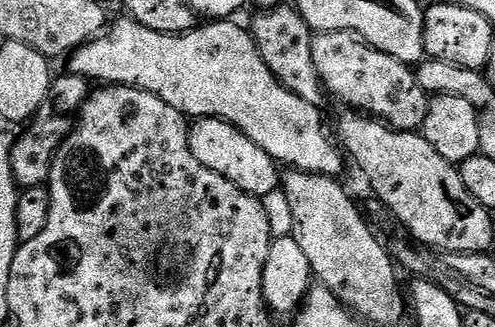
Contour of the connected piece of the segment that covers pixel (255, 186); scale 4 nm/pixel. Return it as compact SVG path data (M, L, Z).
M217 117L193 120L188 130L188 146L190 151L194 151L194 159L198 159L202 167L210 167L210 171L222 175L222 179L230 179L234 187L250 194L251 197L262 199L281 184L282 173L278 168L278 162L266 155L266 151L262 151L258 143L246 139L244 133L230 123L218 120Z

